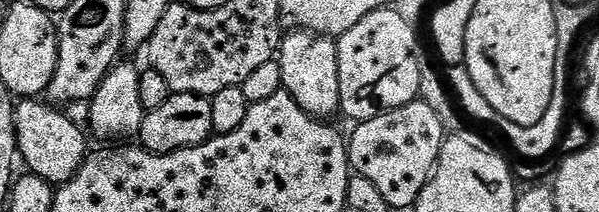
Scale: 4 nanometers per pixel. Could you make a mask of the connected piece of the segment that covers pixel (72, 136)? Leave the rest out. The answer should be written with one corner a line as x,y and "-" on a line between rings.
24,99
16,105
16,148
23,164
24,161
28,164
27,172
46,179
54,187
59,187
65,185
84,166
84,159
90,152
90,146
88,146
87,139
84,138
85,130
81,126
70,123
67,112
61,111
51,104
43,105
42,102
43,100
40,99

